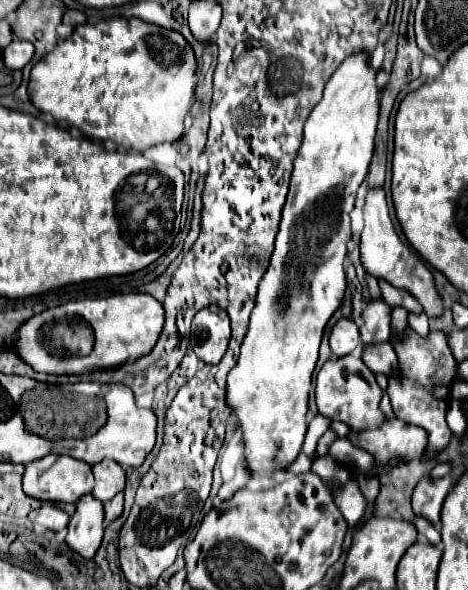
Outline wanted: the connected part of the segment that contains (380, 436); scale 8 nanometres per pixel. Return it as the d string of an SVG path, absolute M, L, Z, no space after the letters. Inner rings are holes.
M397 418L387 420L383 428L375 432L361 432L347 436L355 446L371 452L379 464L403 456L407 460L419 458L427 450L427 432L419 426L411 426Z

